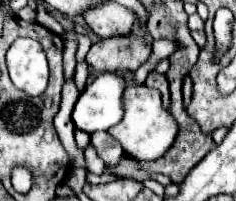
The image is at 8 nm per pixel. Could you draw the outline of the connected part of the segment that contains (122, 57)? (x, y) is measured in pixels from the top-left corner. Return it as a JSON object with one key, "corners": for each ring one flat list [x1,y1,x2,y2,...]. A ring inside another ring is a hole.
{"corners":[[141,34,99,40,87,52,87,64,97,72,127,72,137,70,151,54,149,40]]}

